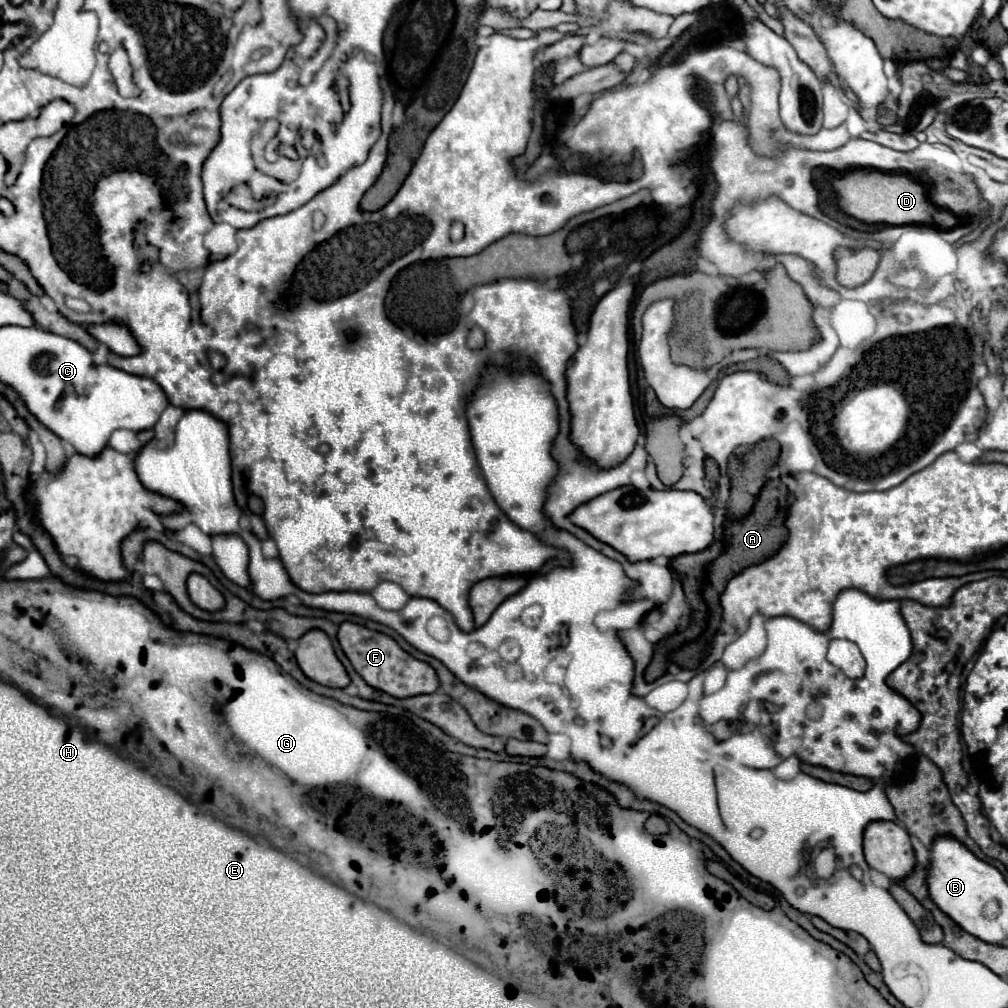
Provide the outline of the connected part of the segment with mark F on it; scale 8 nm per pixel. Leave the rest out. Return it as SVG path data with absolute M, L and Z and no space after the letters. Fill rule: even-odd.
M342 622L338 630L338 642L352 662L354 670L370 684L372 688L378 688L394 698L408 698L418 694L432 694L438 690L438 676L432 666L426 662L420 662L406 654L390 636L368 630L366 626L354 624L354 622ZM402 664L402 666L396 666Z

